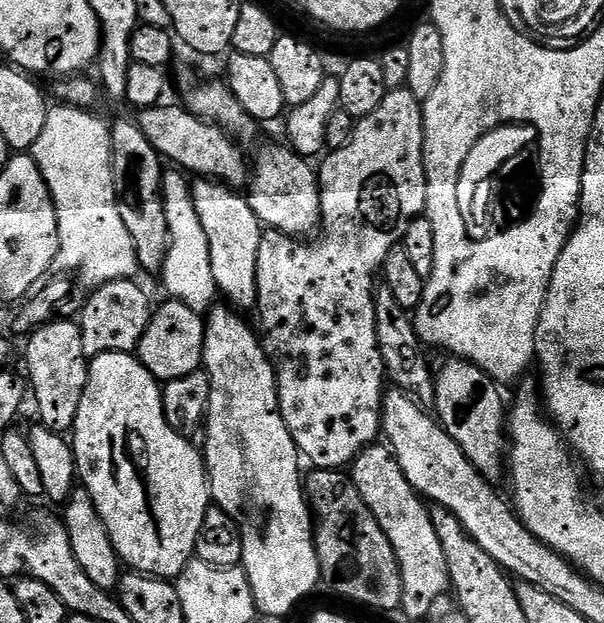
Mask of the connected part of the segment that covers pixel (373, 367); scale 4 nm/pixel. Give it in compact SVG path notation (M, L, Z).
M406 87L389 89L384 94L382 103L378 103L378 107L374 111L370 111L370 115L359 118L355 122L352 138L341 149L331 150L320 163L321 165L318 165L318 180L320 182L318 236L315 239L297 239L291 237L288 233L280 233L277 229L268 229L261 232L260 246L258 247L256 309L258 314L260 313L258 329L262 334L264 354L268 356L268 362L272 364L276 372L276 390L280 400L280 414L294 439L296 448L300 450L303 460L305 462L313 461L311 464L317 469L343 470L345 467L351 466L363 449L368 448L369 445L377 444L382 433L386 374L384 360L376 346L376 324L374 323L374 299L376 294L374 286L377 284L378 274L383 270L386 255L391 251L393 245L397 244L398 233L395 233L395 229L398 228L397 230L399 230L402 223L407 223L412 218L419 217L425 212L424 204L426 203L426 187L428 184L424 174L424 111L422 102Z

